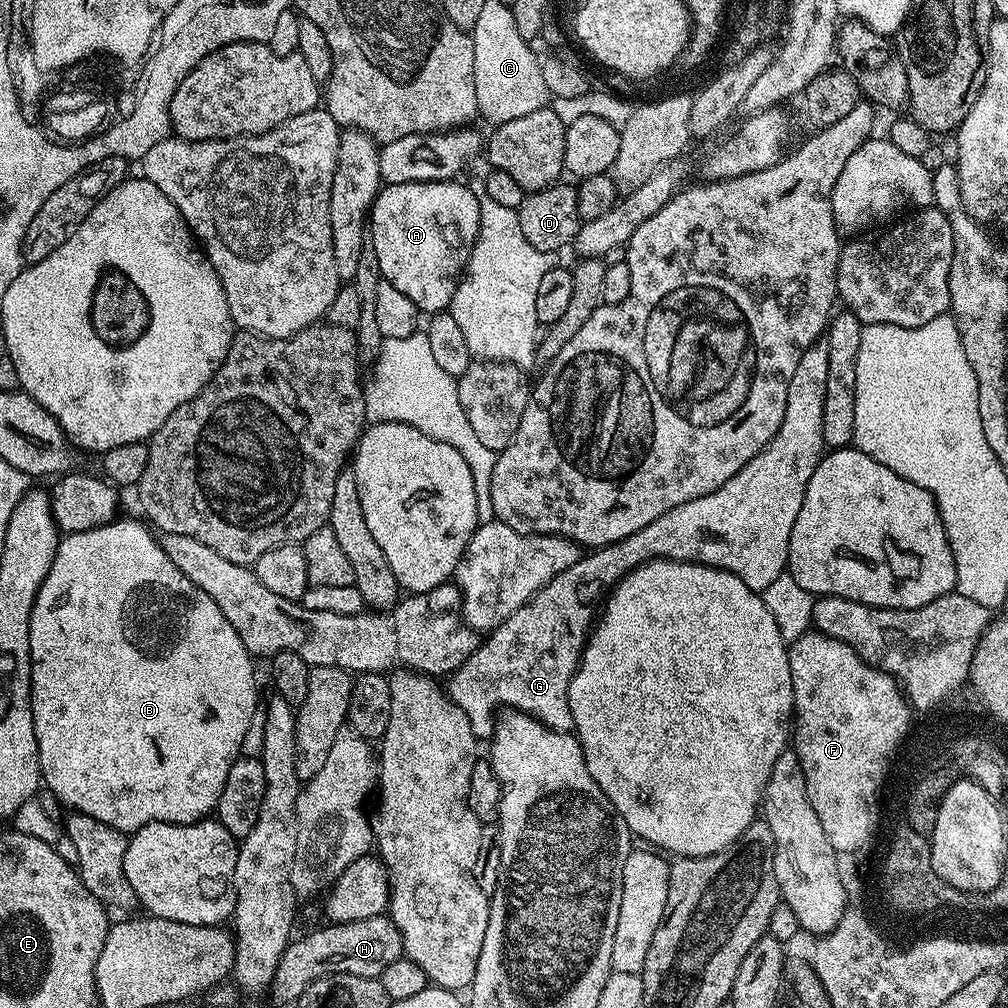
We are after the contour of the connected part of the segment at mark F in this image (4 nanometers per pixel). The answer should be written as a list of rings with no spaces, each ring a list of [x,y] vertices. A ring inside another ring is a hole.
[[[801,632],[789,647],[788,661],[796,703],[790,744],[802,762],[810,806],[814,806],[814,814],[818,814],[818,822],[822,822],[822,830],[826,830],[826,838],[832,844],[843,849],[856,848],[871,832],[872,793],[879,783],[884,759],[889,749],[899,746],[901,732],[913,727],[913,709],[892,675],[866,663],[846,642],[838,642],[821,632]]]

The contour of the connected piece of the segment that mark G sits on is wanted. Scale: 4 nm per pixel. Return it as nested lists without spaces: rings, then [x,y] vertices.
[[[824,342],[811,344],[806,354],[802,354],[798,370],[794,370],[794,378],[790,378],[790,391],[786,394],[786,414],[782,414],[782,426],[778,426],[778,434],[758,455],[750,458],[750,462],[742,466],[742,470],[738,470],[738,474],[734,474],[730,482],[702,498],[694,498],[690,502],[682,502],[682,506],[674,506],[674,510],[666,510],[666,514],[654,518],[654,522],[642,526],[642,530],[634,530],[634,534],[618,542],[581,555],[580,560],[570,566],[570,570],[562,570],[558,578],[542,586],[542,590],[538,590],[534,598],[518,606],[518,610],[514,610],[514,614],[510,614],[506,622],[499,624],[481,639],[474,654],[470,654],[470,658],[466,658],[457,672],[451,673],[446,680],[448,697],[468,715],[476,737],[491,737],[496,727],[497,713],[501,710],[515,710],[534,716],[555,732],[573,731],[574,714],[570,714],[568,701],[570,678],[580,665],[580,654],[597,619],[598,609],[606,593],[615,588],[627,572],[632,572],[647,560],[677,560],[721,568],[742,578],[742,582],[746,582],[750,590],[761,594],[766,586],[770,586],[770,582],[774,582],[774,578],[785,575],[790,550],[790,530],[794,530],[794,518],[798,518],[798,510],[802,510],[806,486],[820,464],[820,457],[826,452],[822,438],[822,405],[826,403],[829,362],[830,354],[827,343]]]

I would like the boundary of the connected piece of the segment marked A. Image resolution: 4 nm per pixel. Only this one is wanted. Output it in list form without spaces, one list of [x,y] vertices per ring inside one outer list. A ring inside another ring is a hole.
[[[454,179],[384,184],[372,203],[370,237],[374,242],[383,279],[388,280],[390,286],[398,286],[398,290],[402,290],[402,294],[406,294],[410,302],[414,302],[414,306],[424,314],[442,312],[451,305],[456,285],[478,238],[478,198],[473,189],[460,183],[459,179]]]

